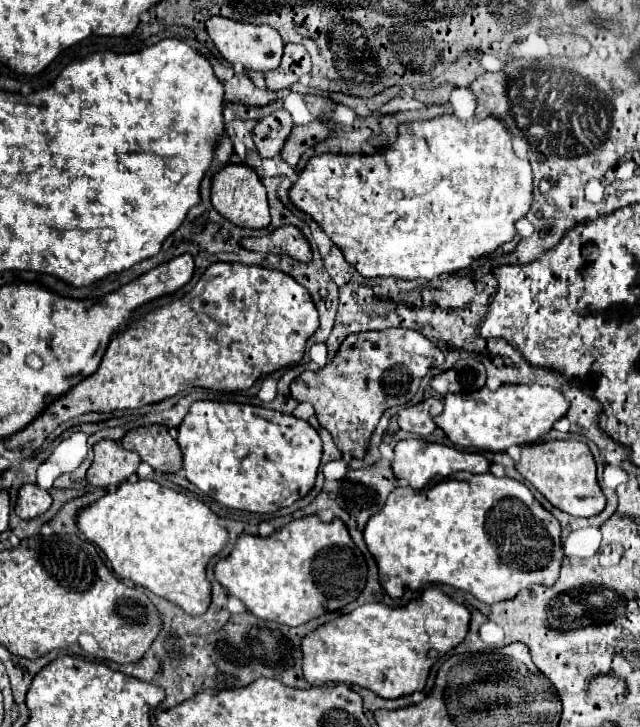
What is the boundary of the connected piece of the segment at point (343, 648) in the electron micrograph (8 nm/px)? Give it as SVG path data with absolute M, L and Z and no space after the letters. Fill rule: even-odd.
M438 586L424 590L422 598L406 606L364 604L320 628L312 630L304 642L304 678L312 686L328 682L358 684L382 698L400 698L424 690L430 668L468 634L470 612Z

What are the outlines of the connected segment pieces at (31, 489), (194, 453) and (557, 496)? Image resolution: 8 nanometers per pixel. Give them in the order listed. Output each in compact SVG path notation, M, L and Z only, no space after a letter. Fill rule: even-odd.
M26 484L20 488L14 512L22 520L32 520L50 510L50 506L52 506L52 496L46 490L38 488L36 484Z
M198 400L178 428L186 478L218 504L270 514L304 498L316 482L322 438L306 420L250 404Z
M550 440L522 448L516 470L556 508L572 516L596 516L606 506L606 496L596 478L596 462L590 448L576 440Z

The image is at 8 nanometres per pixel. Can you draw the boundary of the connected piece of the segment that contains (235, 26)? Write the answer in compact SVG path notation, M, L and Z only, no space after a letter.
M212 16L206 22L206 32L212 38L212 42L216 44L220 56L226 62L230 62L232 66L240 64L240 66L244 66L244 70L258 70L258 72L268 72L268 70L274 70L280 66L284 42L282 42L280 34L270 26L254 26L254 24L236 22L236 20L224 18L224 16Z

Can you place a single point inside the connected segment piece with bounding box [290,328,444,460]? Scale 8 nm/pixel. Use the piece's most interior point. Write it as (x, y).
(373, 371)

